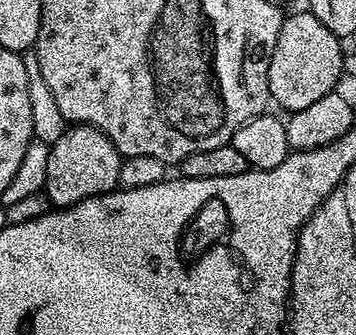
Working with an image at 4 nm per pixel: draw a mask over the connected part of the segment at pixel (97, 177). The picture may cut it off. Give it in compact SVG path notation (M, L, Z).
M72 125L63 133L61 140L50 143L50 148L43 190L52 207L72 206L98 194L107 194L119 186L123 158L109 136L101 133L96 126Z

